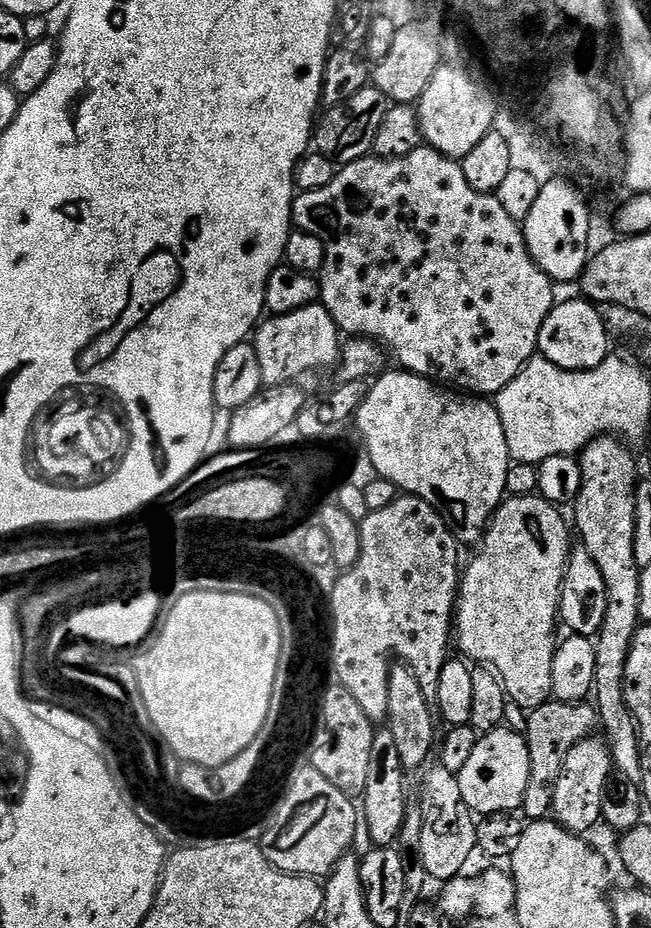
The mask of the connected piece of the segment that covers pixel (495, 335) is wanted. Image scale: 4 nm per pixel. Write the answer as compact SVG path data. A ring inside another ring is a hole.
M427 146L393 160L355 160L353 164L343 165L337 171L330 186L322 186L322 190L299 193L292 201L292 219L299 231L314 234L314 238L318 238L326 250L324 268L318 273L319 303L324 305L330 318L334 318L336 327L349 337L375 340L381 348L390 353L391 359L393 356L400 363L397 365L403 371L413 372L415 376L425 376L427 380L441 386L451 386L464 394L495 398L524 369L528 359L537 351L536 343L542 330L542 322L546 322L550 310L558 300L555 292L557 289L551 278L534 262L526 246L521 221L506 214L506 209L502 207L502 202L495 194L474 190L474 186L466 182L461 161L452 160L449 156L443 156L438 150Z

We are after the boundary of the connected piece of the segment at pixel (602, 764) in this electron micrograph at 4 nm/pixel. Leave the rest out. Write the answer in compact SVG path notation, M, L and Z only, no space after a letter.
M589 738L578 742L566 754L560 767L560 773L550 785L550 816L556 823L561 824L568 832L588 834L596 823L601 823L604 814L606 789L613 779L614 769L610 750L603 739Z

